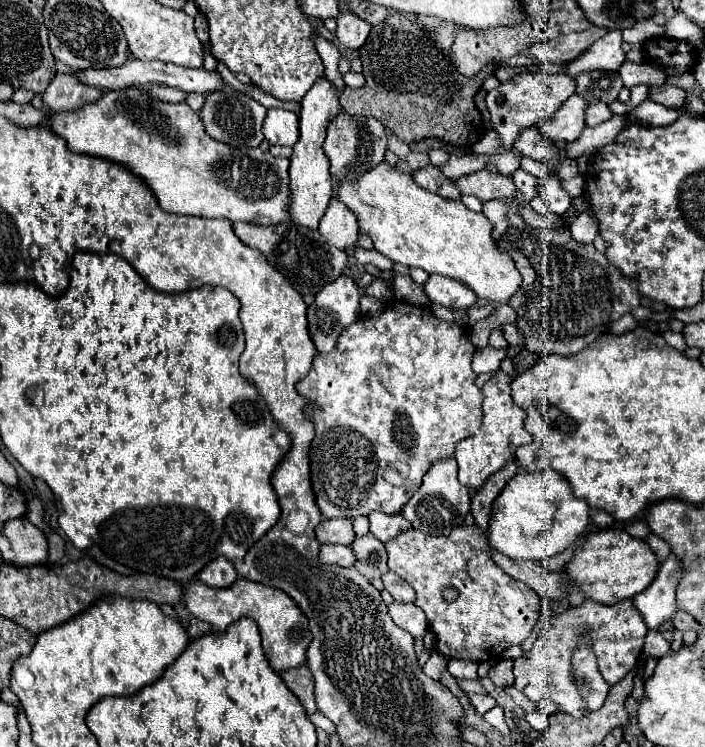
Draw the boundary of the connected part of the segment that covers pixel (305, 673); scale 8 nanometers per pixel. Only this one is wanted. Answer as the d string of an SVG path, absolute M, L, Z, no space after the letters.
M301 665L297 669L283 671L281 677L283 677L285 685L299 697L299 701L303 703L303 707L309 715L319 713L315 695L313 695L313 675L309 675L309 669L305 669L305 665Z

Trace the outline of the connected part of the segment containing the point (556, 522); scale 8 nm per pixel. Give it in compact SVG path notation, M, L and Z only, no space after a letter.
M545 469L541 473L517 473L493 501L487 541L509 559L543 561L565 551L589 525L589 507L577 499L557 471Z

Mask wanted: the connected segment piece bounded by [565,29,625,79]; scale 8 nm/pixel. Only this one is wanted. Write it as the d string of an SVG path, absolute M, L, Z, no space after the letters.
M613 29L603 39L595 41L573 63L567 63L565 75L575 79L575 75L581 75L585 71L595 71L595 69L617 71L623 61L625 61L625 53L621 49L621 31Z

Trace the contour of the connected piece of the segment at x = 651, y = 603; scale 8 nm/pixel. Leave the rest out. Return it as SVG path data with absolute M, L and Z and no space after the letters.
M671 553L665 559L665 563L661 563L657 579L645 591L641 591L641 595L633 599L635 607L641 611L649 629L657 629L677 611L675 591L677 583L681 581L681 575L683 575L681 561Z

